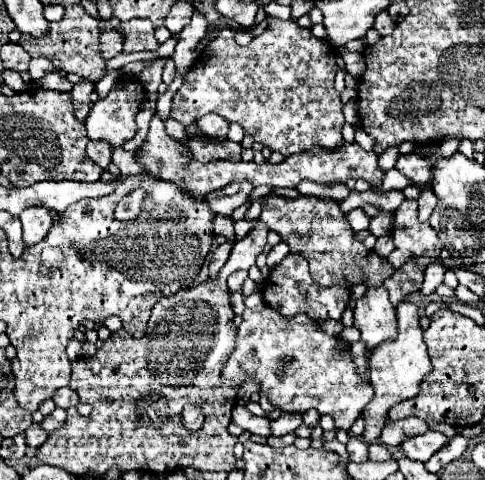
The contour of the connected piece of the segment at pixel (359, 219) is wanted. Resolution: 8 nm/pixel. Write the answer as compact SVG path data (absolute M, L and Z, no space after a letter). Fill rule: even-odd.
M353 209L351 213L347 213L347 221L355 233L369 229L369 217L365 215L363 209Z

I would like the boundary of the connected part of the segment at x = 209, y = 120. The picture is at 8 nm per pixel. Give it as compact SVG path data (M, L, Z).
M205 115L197 121L197 127L207 137L227 137L227 131L229 131L229 123L221 115Z

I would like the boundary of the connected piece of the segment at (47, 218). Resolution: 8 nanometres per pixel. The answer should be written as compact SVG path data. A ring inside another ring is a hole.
M27 207L19 215L19 219L23 223L23 241L25 241L25 245L35 245L37 241L41 241L53 225L51 211L45 209L45 207Z

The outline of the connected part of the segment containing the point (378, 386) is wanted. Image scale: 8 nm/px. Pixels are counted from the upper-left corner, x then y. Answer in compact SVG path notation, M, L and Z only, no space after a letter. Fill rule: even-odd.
M401 301L401 305L397 305L397 319L399 319L397 339L379 345L369 355L369 383L374 390L374 396L363 411L365 431L361 437L365 443L375 443L379 439L389 409L405 399L415 397L419 393L419 385L423 377L431 373L431 359L419 327L417 305L411 301Z

